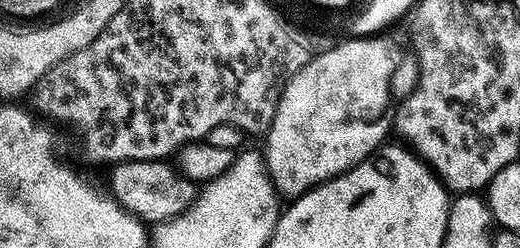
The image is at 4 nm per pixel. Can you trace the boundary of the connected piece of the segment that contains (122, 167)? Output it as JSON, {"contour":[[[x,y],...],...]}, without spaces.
{"contour":[[[126,160],[114,167],[117,169],[113,172],[112,195],[129,215],[136,216],[149,226],[172,222],[184,216],[183,206],[187,206],[187,202],[195,202],[199,195],[194,181],[181,175],[176,167],[168,168],[167,165],[160,160]]]}

